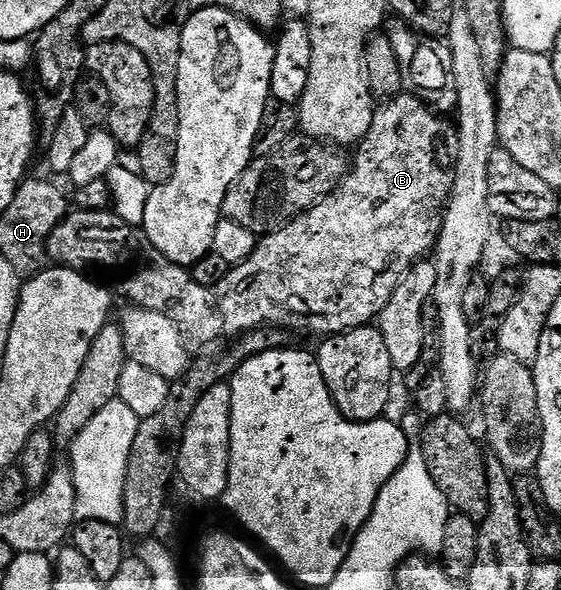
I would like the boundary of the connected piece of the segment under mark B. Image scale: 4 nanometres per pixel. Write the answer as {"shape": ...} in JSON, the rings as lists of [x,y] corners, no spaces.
{"shape":[[[401,94],[385,99],[381,104],[384,105],[381,108],[379,105],[373,111],[370,130],[355,149],[355,152],[357,151],[356,160],[354,156],[348,174],[340,181],[339,186],[328,196],[317,199],[315,206],[308,209],[308,211],[291,217],[283,228],[277,228],[275,232],[267,233],[257,243],[254,254],[250,254],[250,258],[246,258],[246,262],[229,267],[228,273],[222,278],[222,282],[218,282],[214,286],[198,286],[198,282],[194,282],[191,271],[183,264],[170,262],[170,258],[163,256],[148,241],[147,236],[144,235],[139,227],[116,222],[113,228],[104,228],[104,217],[106,216],[103,211],[69,211],[62,223],[50,234],[48,239],[48,259],[53,265],[77,270],[88,270],[91,264],[96,268],[120,268],[124,264],[124,252],[133,252],[136,255],[136,273],[133,274],[132,281],[128,284],[128,296],[132,299],[129,301],[135,307],[154,310],[158,314],[166,314],[166,318],[170,318],[170,322],[174,322],[174,326],[178,326],[185,344],[192,350],[200,350],[205,346],[215,345],[212,344],[215,340],[224,340],[227,336],[232,336],[231,338],[239,337],[243,333],[251,332],[253,328],[264,325],[279,326],[284,330],[297,328],[300,332],[304,332],[309,328],[312,332],[324,332],[323,334],[335,334],[350,328],[363,328],[371,325],[379,317],[380,312],[386,306],[386,302],[390,302],[390,294],[394,294],[400,277],[406,275],[412,269],[413,264],[425,259],[435,249],[436,240],[440,236],[440,227],[444,221],[444,210],[448,202],[448,195],[452,193],[454,160],[450,154],[455,154],[458,150],[458,134],[453,121],[445,118],[443,115],[434,114],[433,109],[429,108],[420,97],[411,94]]]}

